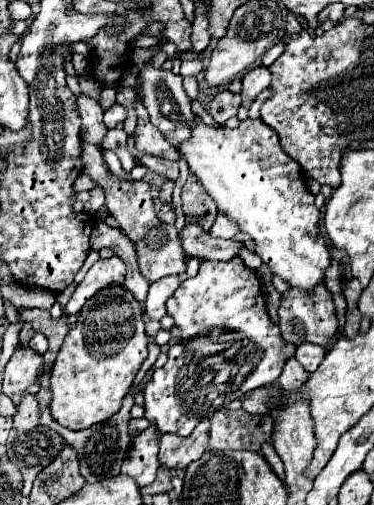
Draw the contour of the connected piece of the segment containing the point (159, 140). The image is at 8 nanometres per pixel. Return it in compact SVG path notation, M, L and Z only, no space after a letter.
M138 101L138 127L134 131L134 137L136 137L136 149L150 151L158 157L172 159L172 161L180 157L178 149L170 145L164 137L160 137L160 131L148 121L148 113L140 101Z

